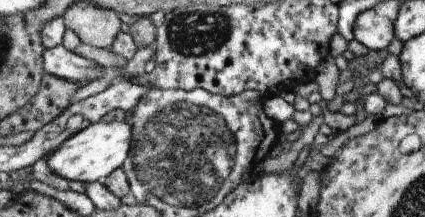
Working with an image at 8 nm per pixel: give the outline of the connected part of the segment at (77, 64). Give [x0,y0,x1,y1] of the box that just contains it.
[43,46,105,85]

